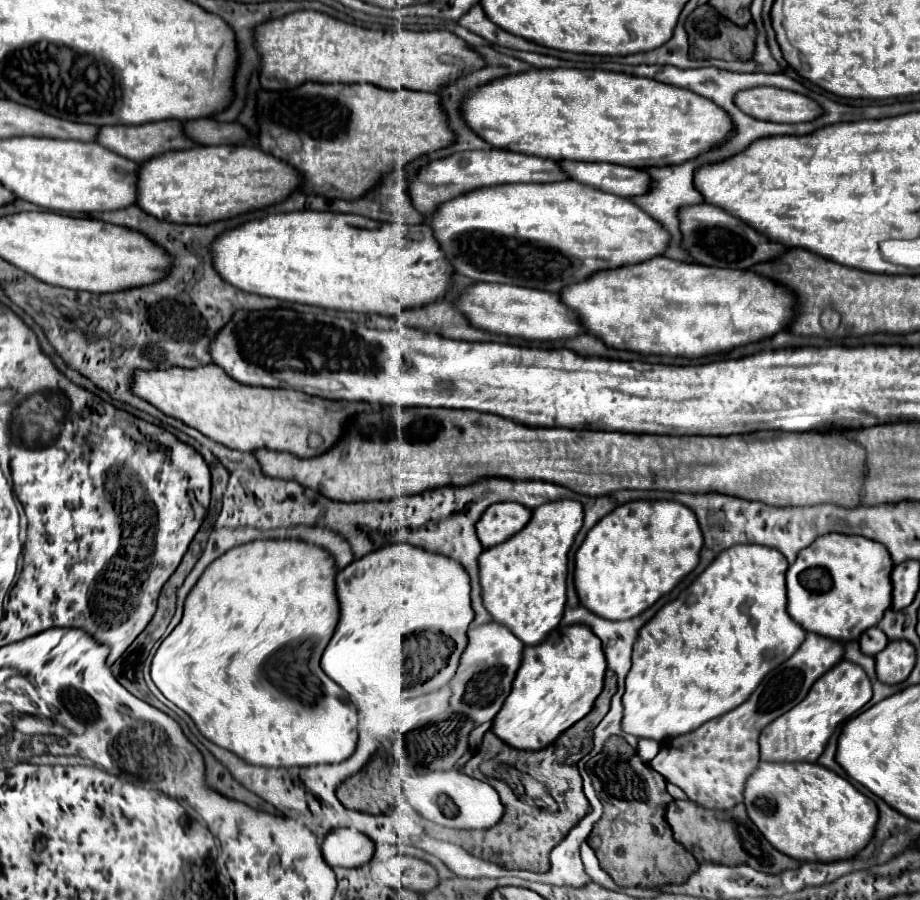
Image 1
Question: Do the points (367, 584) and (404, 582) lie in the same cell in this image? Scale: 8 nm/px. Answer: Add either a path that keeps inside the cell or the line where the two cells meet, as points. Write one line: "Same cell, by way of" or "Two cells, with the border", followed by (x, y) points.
Same cell, by way of (379, 580)

